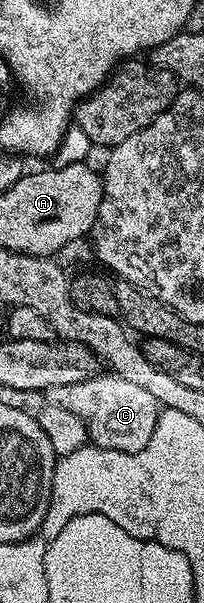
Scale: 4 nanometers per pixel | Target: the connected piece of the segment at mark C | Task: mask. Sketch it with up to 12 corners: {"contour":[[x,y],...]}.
{"contour":[[97,373],[50,394],[95,446],[146,449],[162,410],[149,391]]}

